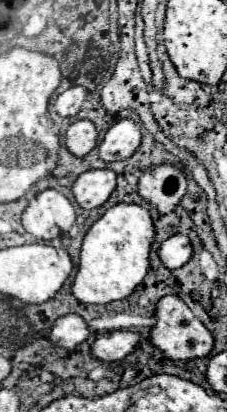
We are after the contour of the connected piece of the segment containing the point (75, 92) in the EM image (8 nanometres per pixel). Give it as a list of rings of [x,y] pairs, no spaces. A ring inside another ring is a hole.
[[[73,86],[73,88],[59,94],[59,98],[55,102],[55,110],[63,118],[75,116],[83,108],[85,100],[87,100],[87,90],[83,86]]]

